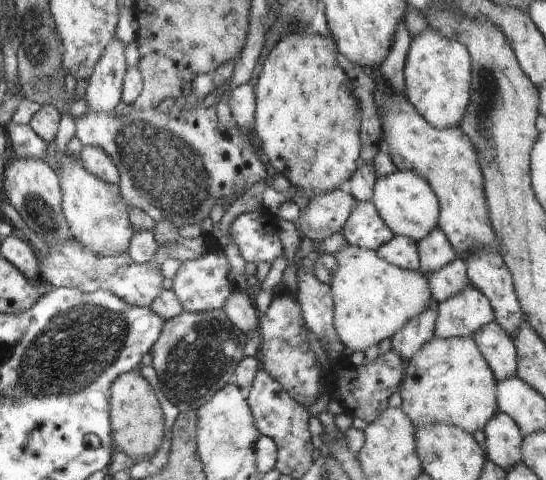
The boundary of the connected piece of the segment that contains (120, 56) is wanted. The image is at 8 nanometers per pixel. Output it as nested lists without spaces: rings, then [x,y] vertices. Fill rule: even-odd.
[[[114,35],[88,80],[85,99],[94,112],[112,112],[122,101],[125,60],[125,46]]]

